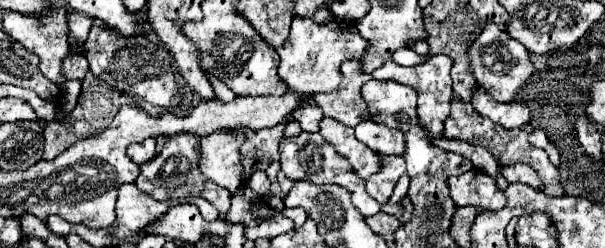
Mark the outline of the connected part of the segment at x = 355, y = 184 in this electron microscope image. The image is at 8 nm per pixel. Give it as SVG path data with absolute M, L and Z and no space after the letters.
M301 132L297 138L283 138L281 144L279 144L279 154L281 154L281 160L279 160L281 170L283 170L283 174L287 178L291 178L295 182L305 180L305 182L313 182L313 184L337 184L337 186L343 186L345 190L349 190L353 206L363 216L371 216L371 214L377 214L381 210L381 204L377 200L373 200L365 192L365 182L353 174L353 170L349 168L349 162L343 156L339 156L329 142L323 144L319 134Z

